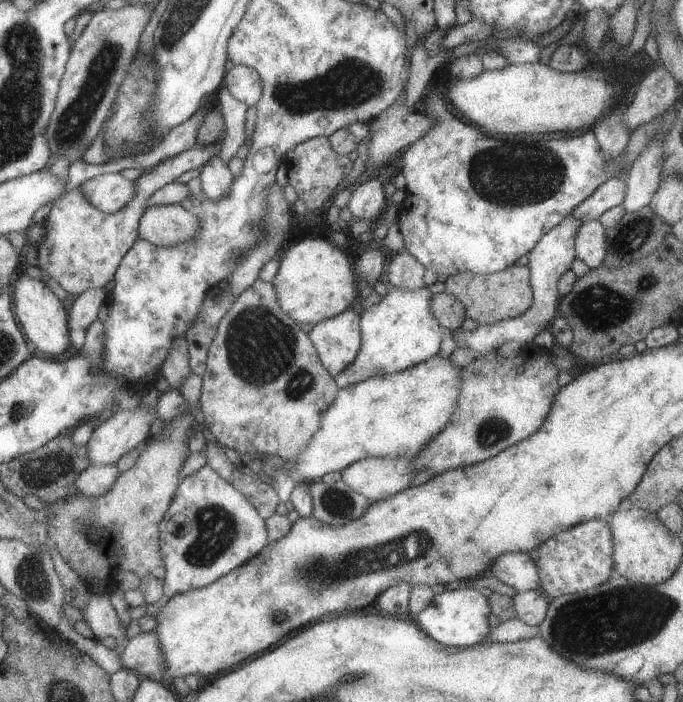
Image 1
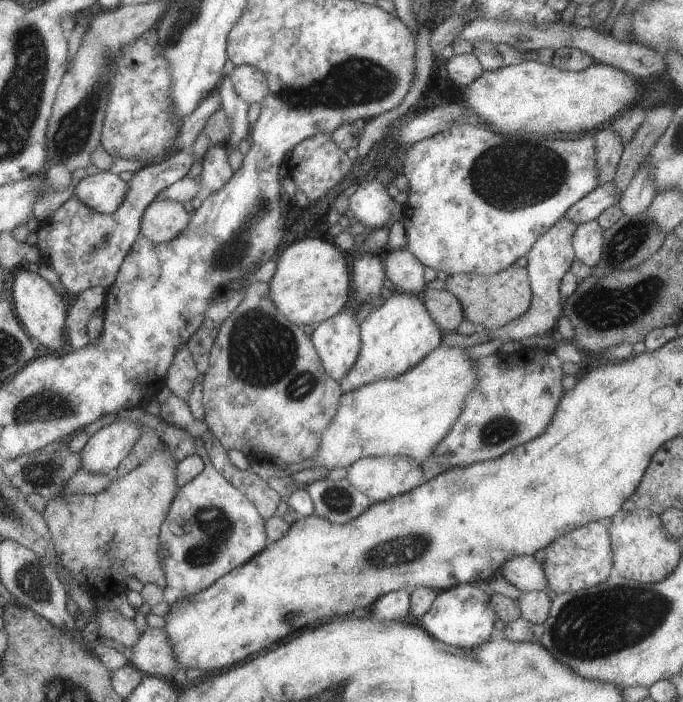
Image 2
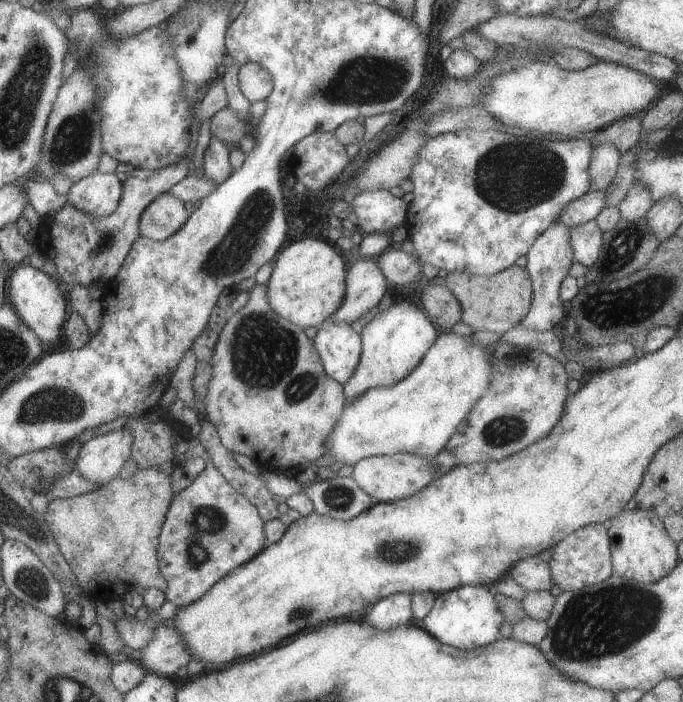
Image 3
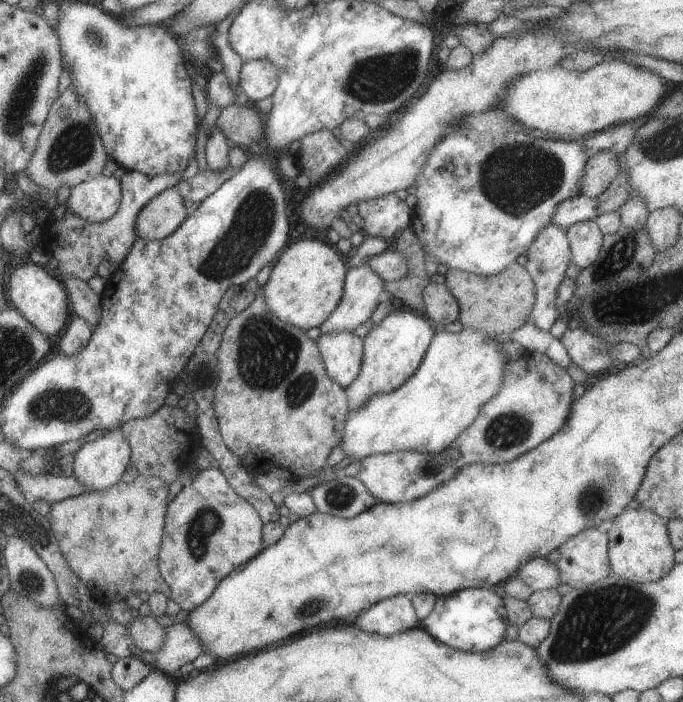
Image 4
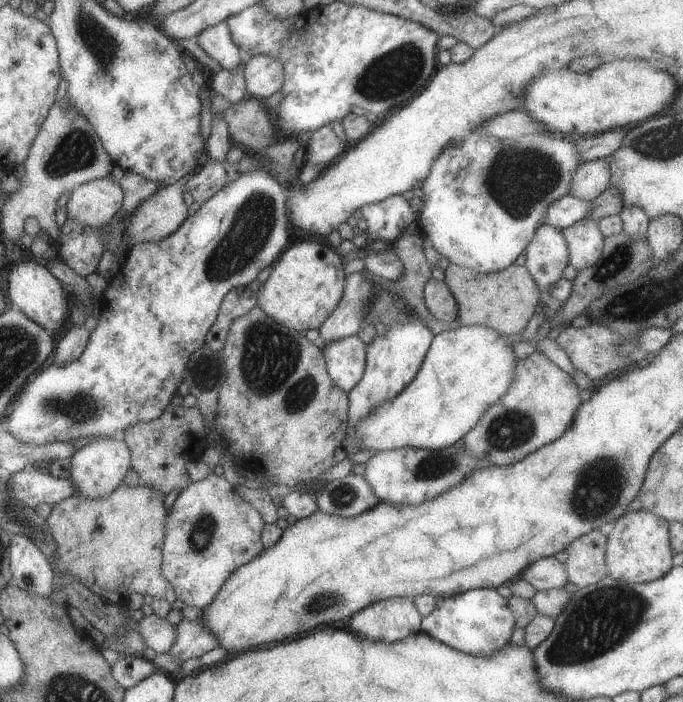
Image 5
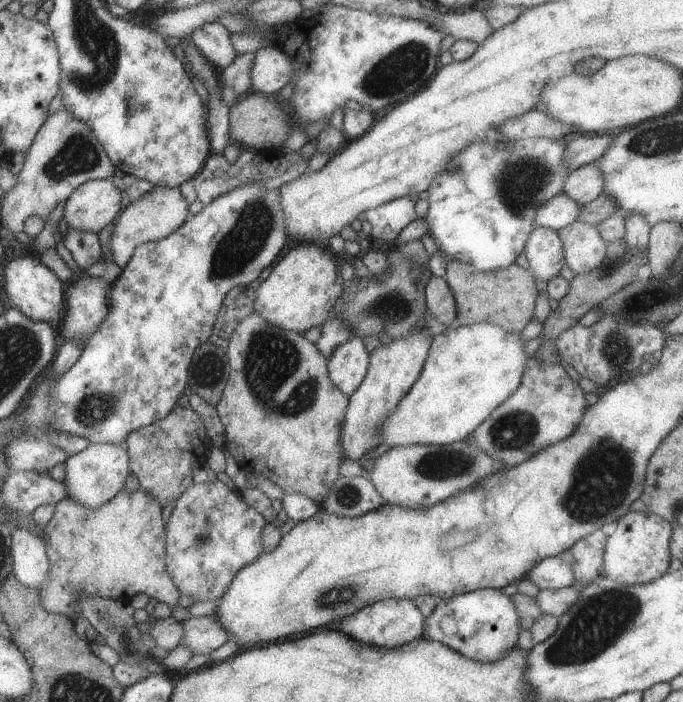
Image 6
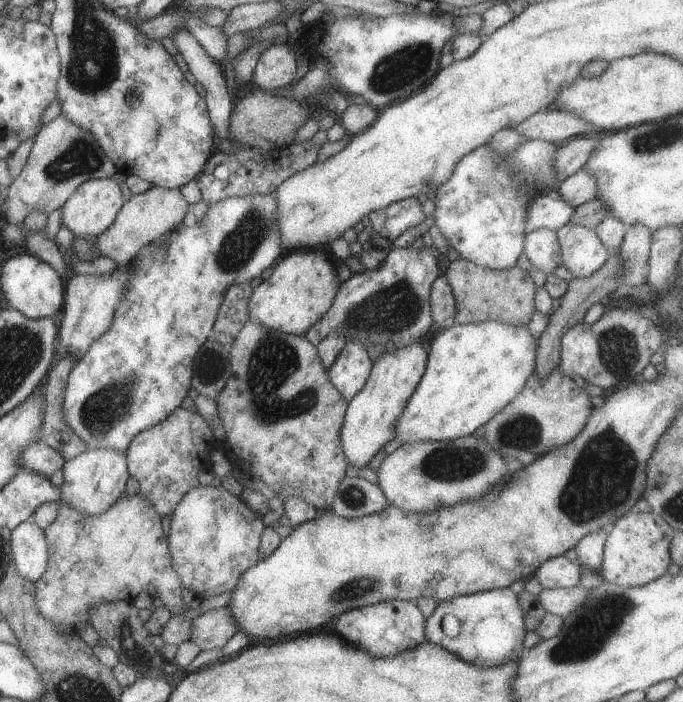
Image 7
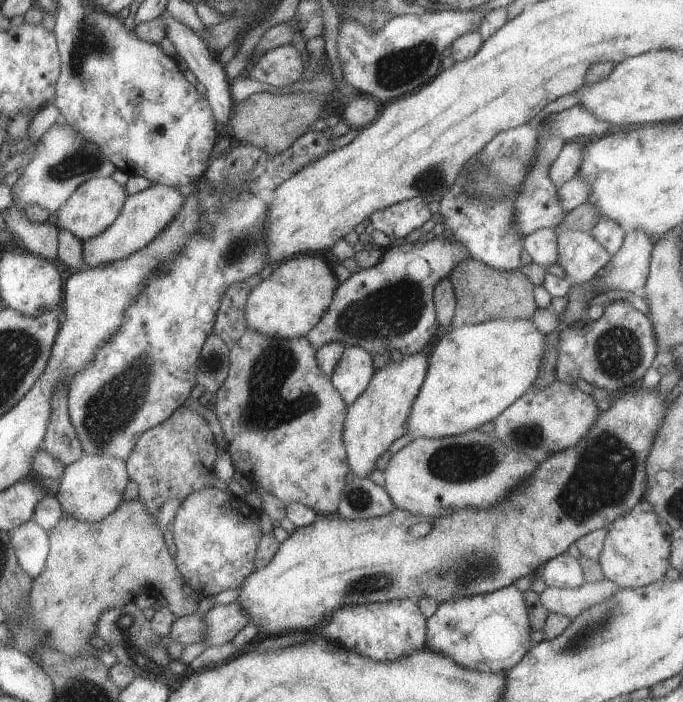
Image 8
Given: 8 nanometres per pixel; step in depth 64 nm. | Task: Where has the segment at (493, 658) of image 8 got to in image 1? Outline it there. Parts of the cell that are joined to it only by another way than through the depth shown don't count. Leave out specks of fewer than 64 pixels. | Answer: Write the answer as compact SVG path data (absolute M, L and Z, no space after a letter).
M459 588L453 591L445 590L443 593L437 591L427 608L423 608L423 611L415 616L415 623L429 638L440 644L466 648L482 643L489 634L490 627L487 624L489 613L487 600L479 591L473 588Z

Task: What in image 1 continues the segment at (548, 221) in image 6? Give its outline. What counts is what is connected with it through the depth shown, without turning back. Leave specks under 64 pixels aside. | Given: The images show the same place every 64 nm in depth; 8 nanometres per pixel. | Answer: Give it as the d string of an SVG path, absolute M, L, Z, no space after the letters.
M609 178L603 182L590 196L587 196L581 204L571 210L571 216L585 223L598 219L609 208L620 205L625 198L626 182L616 178Z

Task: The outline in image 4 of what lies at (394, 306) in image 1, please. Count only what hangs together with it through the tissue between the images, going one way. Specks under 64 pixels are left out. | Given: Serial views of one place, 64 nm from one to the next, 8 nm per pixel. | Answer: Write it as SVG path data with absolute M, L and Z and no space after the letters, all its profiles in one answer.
M398 305L378 325L372 325L365 338L362 338L362 365L359 374L347 388L344 388L348 410L356 411L362 407L372 396L388 393L399 388L417 370L423 355L431 342L434 330L431 323L421 315L409 308Z

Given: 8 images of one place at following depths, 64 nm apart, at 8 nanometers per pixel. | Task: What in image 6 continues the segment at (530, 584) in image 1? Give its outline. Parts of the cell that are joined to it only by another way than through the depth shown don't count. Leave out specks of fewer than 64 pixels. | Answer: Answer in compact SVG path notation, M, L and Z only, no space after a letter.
M558 555L541 560L526 574L525 579L533 582L539 589L571 587L576 580L571 564Z

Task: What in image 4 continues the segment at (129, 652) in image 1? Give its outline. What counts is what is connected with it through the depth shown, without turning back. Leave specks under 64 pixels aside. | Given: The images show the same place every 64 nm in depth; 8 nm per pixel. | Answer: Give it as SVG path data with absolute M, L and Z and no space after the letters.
M187 621L173 623L164 629L165 642L159 650L153 652L157 662L152 667L154 670L161 670L169 676L176 677L178 668L195 660L204 652L204 648Z

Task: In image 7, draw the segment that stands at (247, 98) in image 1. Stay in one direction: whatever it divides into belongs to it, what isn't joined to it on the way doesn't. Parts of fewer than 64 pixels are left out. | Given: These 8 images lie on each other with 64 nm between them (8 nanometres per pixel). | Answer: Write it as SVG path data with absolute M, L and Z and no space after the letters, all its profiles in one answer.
M286 43L273 44L259 55L252 82L262 90L287 87L295 78L295 52Z

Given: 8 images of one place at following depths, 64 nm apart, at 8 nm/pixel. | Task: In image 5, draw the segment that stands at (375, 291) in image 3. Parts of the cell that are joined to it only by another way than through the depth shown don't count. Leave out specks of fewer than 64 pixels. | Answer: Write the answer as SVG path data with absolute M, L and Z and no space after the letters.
M351 273L346 276L346 283L337 303L337 306L333 309L333 312L318 326L318 333L321 340L321 346L323 344L330 343L340 338L345 338L351 335L356 335L359 332L359 329L363 326L363 311L368 303L368 300L374 295L374 292L377 290L377 287L374 283L367 281L359 273Z

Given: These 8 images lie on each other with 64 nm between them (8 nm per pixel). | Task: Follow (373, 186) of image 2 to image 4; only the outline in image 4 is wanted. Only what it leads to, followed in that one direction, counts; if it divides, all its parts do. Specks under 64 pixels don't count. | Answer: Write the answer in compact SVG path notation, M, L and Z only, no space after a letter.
M394 193L375 200L359 201L356 206L363 219L361 232L364 236L391 240L399 231L410 226L412 210Z

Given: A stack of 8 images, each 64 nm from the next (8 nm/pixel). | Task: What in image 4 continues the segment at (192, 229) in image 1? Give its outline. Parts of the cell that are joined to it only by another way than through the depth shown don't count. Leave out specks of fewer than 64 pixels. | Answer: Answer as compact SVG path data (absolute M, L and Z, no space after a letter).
M170 186L153 195L135 215L134 235L137 239L163 240L186 219L183 198Z

